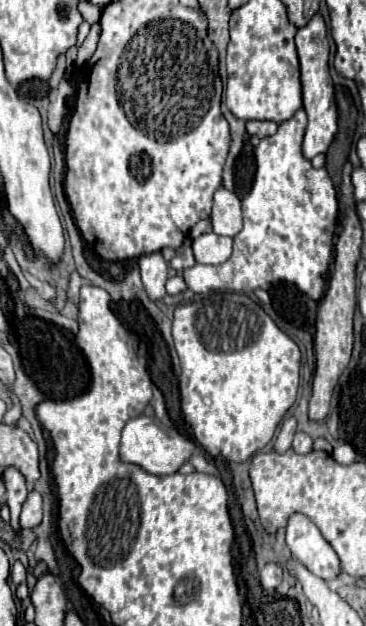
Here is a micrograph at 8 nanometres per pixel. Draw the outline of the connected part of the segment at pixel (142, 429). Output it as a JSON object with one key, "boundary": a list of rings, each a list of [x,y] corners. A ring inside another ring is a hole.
{"boundary":[[[136,417],[130,419],[122,431],[122,447],[120,447],[120,457],[126,463],[136,463],[140,465],[144,471],[152,473],[152,475],[170,475],[176,473],[180,469],[182,463],[190,461],[192,453],[194,453],[196,445],[184,437],[180,431],[176,429],[168,429],[160,419],[156,417]]]}

